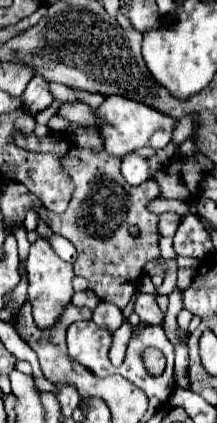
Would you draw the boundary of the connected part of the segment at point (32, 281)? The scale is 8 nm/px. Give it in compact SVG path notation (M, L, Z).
M39 236L31 244L31 250L29 250L27 274L29 274L29 296L27 296L27 300L33 306L33 318L35 318L39 328L51 328L57 322L57 318L61 316L61 310L71 302L71 296L73 296L71 280L75 276L73 264L61 260L55 254L55 250L51 248L51 244Z

